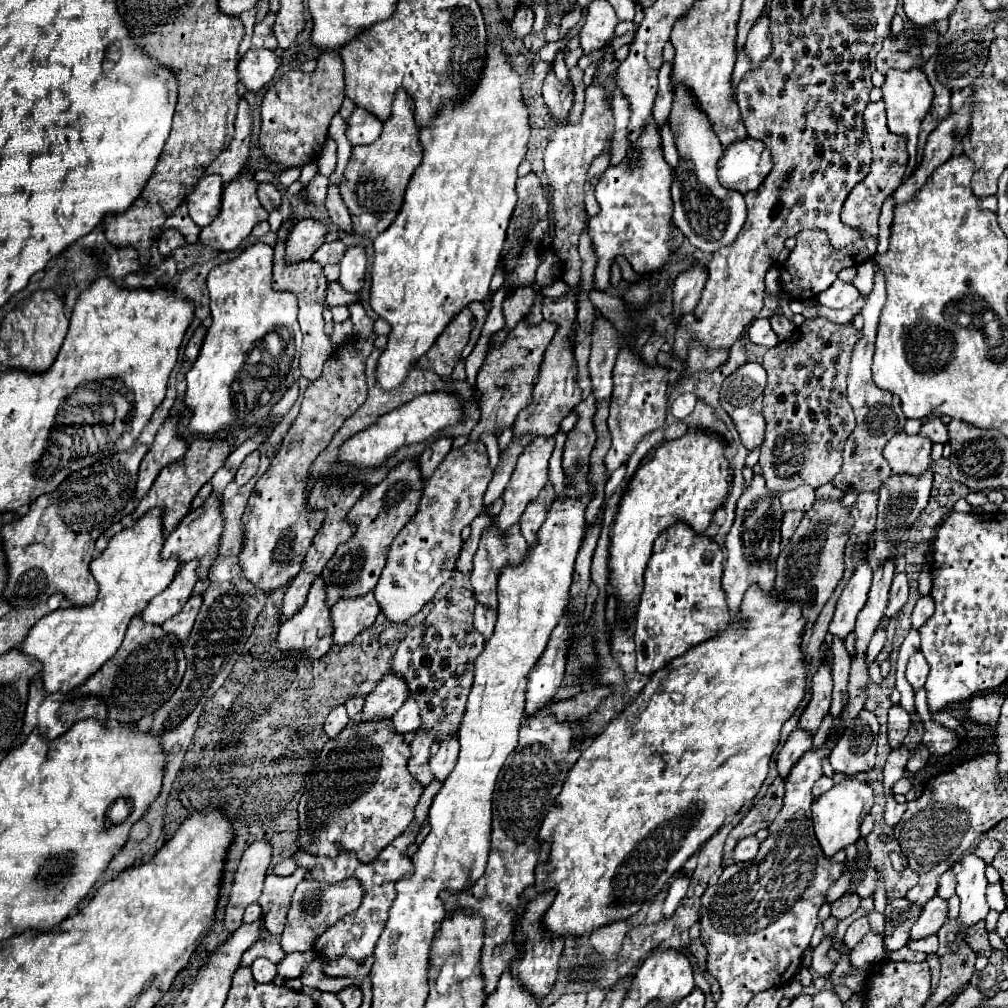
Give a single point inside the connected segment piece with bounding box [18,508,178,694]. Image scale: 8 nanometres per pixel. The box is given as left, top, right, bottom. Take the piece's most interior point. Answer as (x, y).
(70, 644)

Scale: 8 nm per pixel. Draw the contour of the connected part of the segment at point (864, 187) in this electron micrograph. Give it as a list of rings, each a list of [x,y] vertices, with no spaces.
[[[870,102],[864,110],[864,134],[870,140],[872,146],[872,166],[868,176],[852,188],[848,194],[844,206],[842,206],[842,222],[844,224],[860,224],[860,226],[878,226],[880,218],[880,208],[882,202],[902,184],[904,172],[906,172],[906,162],[908,162],[908,152],[906,152],[906,138],[892,134],[886,126],[886,110],[884,102]]]

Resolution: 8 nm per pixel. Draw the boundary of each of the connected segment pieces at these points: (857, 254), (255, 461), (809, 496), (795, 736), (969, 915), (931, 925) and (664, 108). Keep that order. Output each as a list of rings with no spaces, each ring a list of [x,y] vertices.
[[[802,230],[796,236],[796,248],[790,252],[788,260],[782,266],[782,272],[780,272],[782,288],[786,292],[790,292],[792,298],[796,298],[796,300],[814,298],[816,294],[830,288],[830,284],[836,280],[836,276],[838,276],[838,272],[842,268],[858,266],[864,260],[872,258],[872,254],[876,252],[876,244],[878,244],[878,238],[866,234],[856,244],[852,244],[852,246],[848,246],[844,250],[832,250],[826,232],[822,232],[822,230]]]
[[[254,450],[252,454],[248,454],[248,456],[246,456],[246,460],[242,462],[242,466],[238,468],[234,482],[236,482],[238,486],[246,484],[246,482],[248,482],[248,480],[250,480],[250,478],[256,474],[258,464],[260,464],[260,452],[258,452],[258,450]]]
[[[798,486],[796,490],[784,492],[778,496],[782,502],[782,510],[790,512],[790,510],[802,510],[808,512],[814,504],[814,488],[810,486]]]
[[[800,728],[792,730],[792,734],[788,736],[786,744],[782,746],[780,754],[778,754],[778,760],[776,760],[776,768],[778,768],[778,774],[782,778],[788,776],[790,768],[796,764],[796,760],[808,750],[812,748],[812,734],[804,734]]]
[[[966,854],[962,860],[958,860],[952,866],[952,872],[956,874],[956,894],[960,896],[960,916],[964,932],[976,924],[978,920],[984,920],[990,912],[986,902],[986,862],[976,854]]]
[[[934,896],[926,902],[922,916],[910,930],[910,938],[924,938],[930,934],[936,934],[940,926],[948,920],[948,900]]]
[[[664,62],[658,71],[658,92],[653,107],[653,117],[660,133],[668,122],[672,107],[673,92],[671,85],[672,64]]]

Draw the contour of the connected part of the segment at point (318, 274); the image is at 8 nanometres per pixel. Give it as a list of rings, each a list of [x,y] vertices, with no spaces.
[[[284,224],[278,230],[278,244],[274,248],[274,282],[272,282],[272,286],[276,292],[290,292],[290,294],[296,294],[296,298],[298,298],[298,306],[300,306],[298,322],[300,322],[300,328],[304,334],[304,346],[302,346],[302,356],[300,356],[300,374],[302,374],[302,378],[312,382],[322,374],[322,366],[332,354],[330,340],[324,334],[324,318],[322,318],[324,308],[320,306],[320,296],[324,296],[328,280],[322,274],[322,266],[316,262],[304,260],[304,262],[296,262],[292,266],[284,264],[284,240],[288,236],[288,228],[290,226]]]

